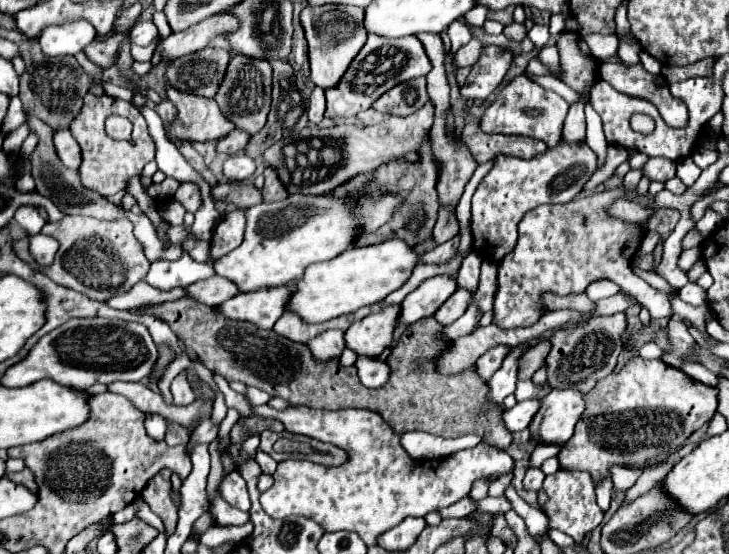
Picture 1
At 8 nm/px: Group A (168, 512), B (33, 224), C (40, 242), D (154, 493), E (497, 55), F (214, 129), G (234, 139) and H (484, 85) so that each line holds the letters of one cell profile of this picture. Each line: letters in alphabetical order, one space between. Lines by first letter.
A D
B
C
E H
F
G

